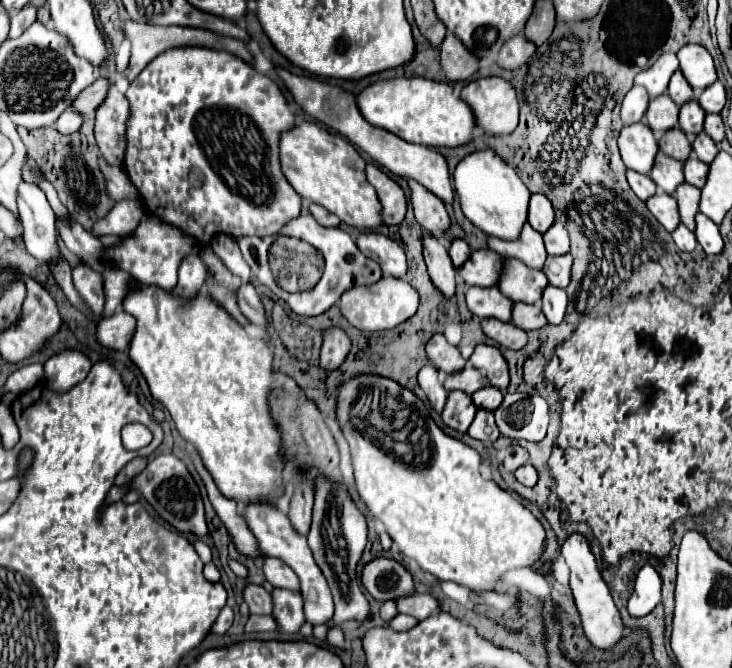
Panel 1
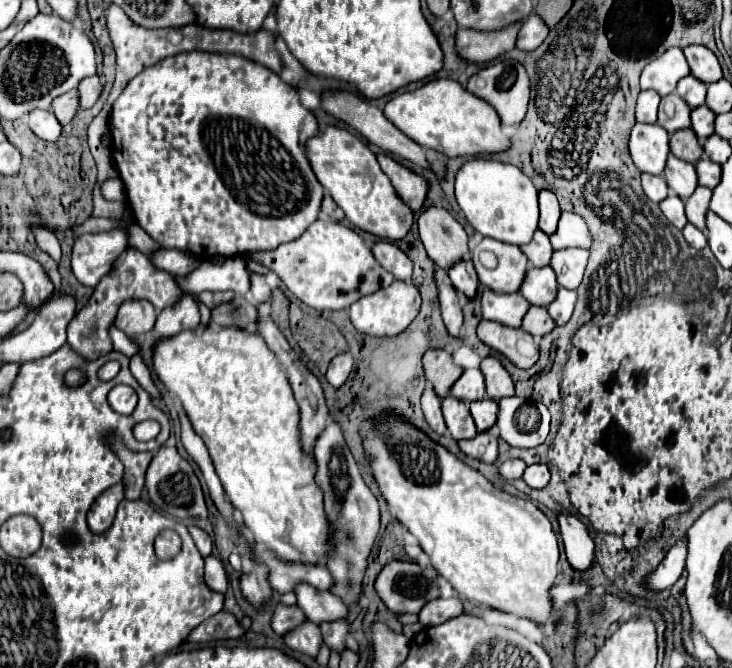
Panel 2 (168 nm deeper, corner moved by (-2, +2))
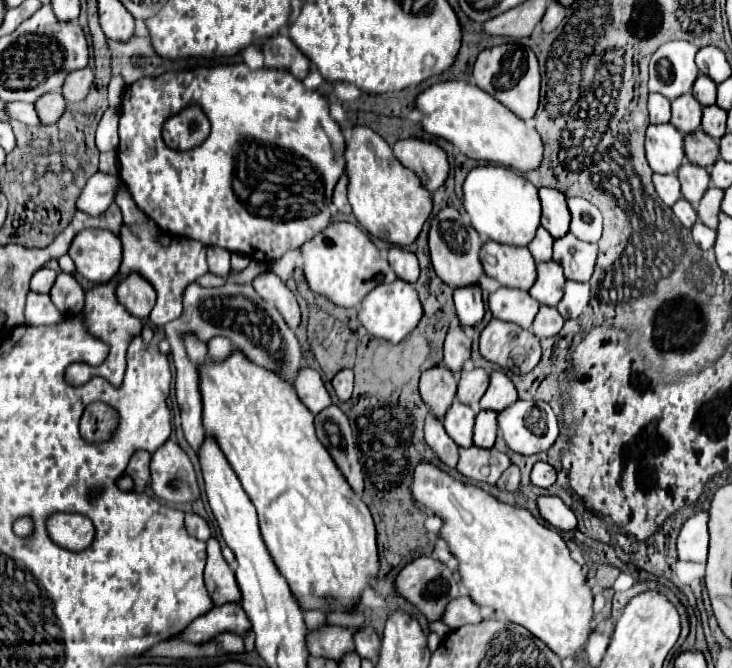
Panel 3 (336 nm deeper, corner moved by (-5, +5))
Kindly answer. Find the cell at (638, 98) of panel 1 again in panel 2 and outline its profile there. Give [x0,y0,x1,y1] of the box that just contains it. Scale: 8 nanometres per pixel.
[637,91,661,123]

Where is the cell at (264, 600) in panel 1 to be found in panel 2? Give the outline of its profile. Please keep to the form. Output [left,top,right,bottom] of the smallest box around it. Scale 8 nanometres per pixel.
[271,603,307,637]

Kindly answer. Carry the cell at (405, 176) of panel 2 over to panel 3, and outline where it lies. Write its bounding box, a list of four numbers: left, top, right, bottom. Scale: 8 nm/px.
[392,138,448,192]

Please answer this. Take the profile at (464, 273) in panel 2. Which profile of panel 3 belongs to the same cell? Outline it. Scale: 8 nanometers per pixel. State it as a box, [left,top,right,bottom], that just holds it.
[454,284,484,328]

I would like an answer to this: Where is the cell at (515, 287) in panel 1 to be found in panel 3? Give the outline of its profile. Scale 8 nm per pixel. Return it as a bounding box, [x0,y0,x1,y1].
[528,260,566,306]

